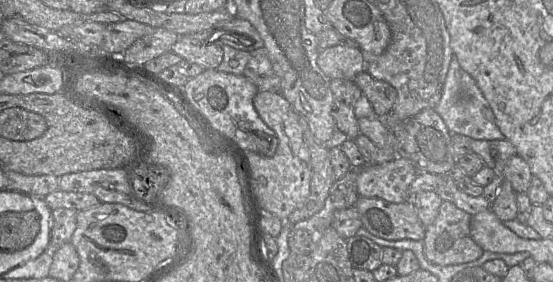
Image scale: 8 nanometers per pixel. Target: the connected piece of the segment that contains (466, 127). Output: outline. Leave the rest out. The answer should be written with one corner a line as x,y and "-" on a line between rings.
454,54
449,65
441,99
434,110
452,134
461,134
476,140
502,140
505,138
476,81
463,70

